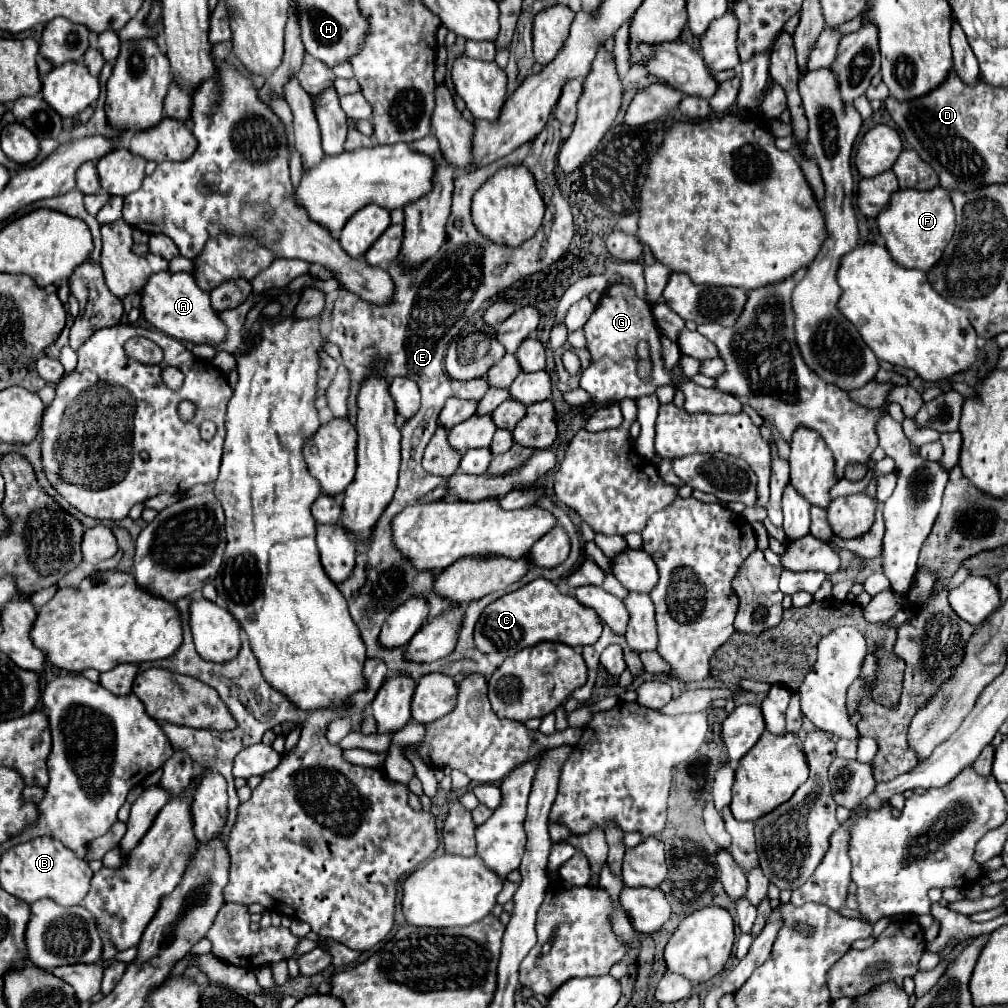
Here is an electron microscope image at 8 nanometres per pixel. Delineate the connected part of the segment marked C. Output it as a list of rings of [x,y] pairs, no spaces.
[[[537,578],[521,586],[519,590],[509,592],[491,602],[483,610],[475,626],[475,646],[485,654],[499,652],[501,656],[513,656],[519,650],[535,646],[537,642],[543,640],[563,642],[567,646],[577,648],[597,642],[599,636],[601,636],[601,620],[597,618],[597,612],[589,610],[587,606],[581,606],[569,594],[561,594],[559,588],[545,578]]]

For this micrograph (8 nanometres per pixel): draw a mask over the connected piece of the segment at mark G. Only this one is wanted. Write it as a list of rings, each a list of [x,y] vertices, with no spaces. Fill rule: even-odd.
[[[613,284],[609,286],[595,312],[585,324],[585,336],[587,336],[587,350],[591,354],[591,364],[581,372],[581,388],[587,390],[597,404],[605,402],[619,402],[623,398],[641,398],[655,394],[655,388],[651,386],[673,386],[677,388],[679,382],[689,382],[677,364],[673,372],[667,372],[663,366],[661,356],[661,332],[657,328],[657,320],[651,312],[651,306],[635,296],[635,290],[625,284]],[[639,340],[647,340],[651,344],[651,358],[653,358],[653,374],[651,384],[645,384],[637,378],[637,356],[635,346]]]

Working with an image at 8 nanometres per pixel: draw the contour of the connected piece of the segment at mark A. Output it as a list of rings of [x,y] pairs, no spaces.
[[[185,272],[153,274],[141,292],[141,312],[147,318],[147,322],[151,322],[157,330],[177,340],[187,340],[193,344],[205,344],[213,348],[227,340],[229,328],[225,326],[225,322],[221,322],[221,316],[213,310],[209,294],[203,292],[197,286],[195,278]]]

